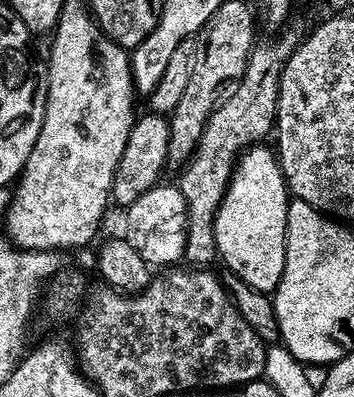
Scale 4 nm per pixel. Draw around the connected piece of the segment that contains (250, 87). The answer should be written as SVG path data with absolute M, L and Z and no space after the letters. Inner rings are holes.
M284 36L273 44L261 43L252 49L252 56L244 71L244 79L222 100L207 120L202 138L193 157L183 167L176 185L187 203L187 242L185 255L192 262L204 262L211 256L217 259L214 222L216 211L228 193L228 184L242 153L269 139L276 122L276 103L280 93L280 71L294 51L294 40Z

